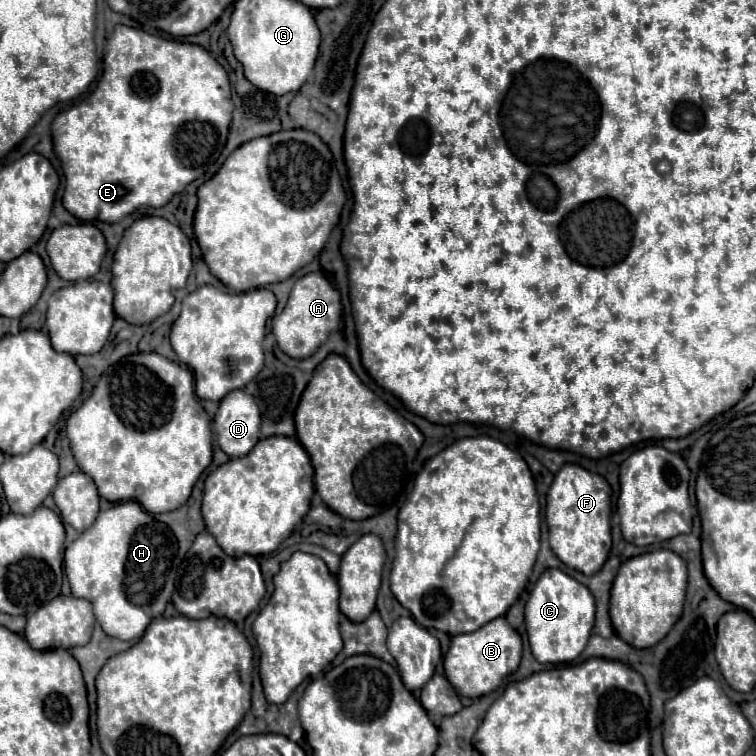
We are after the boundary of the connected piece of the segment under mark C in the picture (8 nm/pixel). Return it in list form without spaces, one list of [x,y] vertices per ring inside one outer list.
[[[547,568],[537,580],[531,598],[525,606],[525,624],[533,656],[541,664],[573,662],[585,648],[595,620],[595,600],[587,586],[561,572],[559,568]]]

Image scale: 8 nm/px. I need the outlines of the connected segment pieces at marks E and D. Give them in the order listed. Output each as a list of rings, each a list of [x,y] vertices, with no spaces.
[[[115,26],[111,38],[105,44],[105,56],[103,56],[103,76],[99,78],[99,84],[95,90],[81,100],[75,106],[69,106],[59,112],[51,124],[53,130],[53,146],[55,154],[61,160],[61,168],[65,174],[65,192],[63,192],[63,206],[79,220],[101,220],[101,222],[119,222],[127,214],[135,212],[137,208],[145,206],[165,206],[175,194],[181,194],[187,184],[197,180],[207,172],[207,166],[215,162],[225,146],[229,124],[231,124],[231,112],[233,112],[233,102],[231,102],[231,86],[229,86],[229,76],[225,68],[201,46],[197,44],[185,44],[177,42],[176,39],[163,38],[150,34],[137,28],[129,26]]]
[[[243,390],[229,392],[213,418],[215,438],[231,458],[245,456],[259,442],[261,414],[251,394]]]

